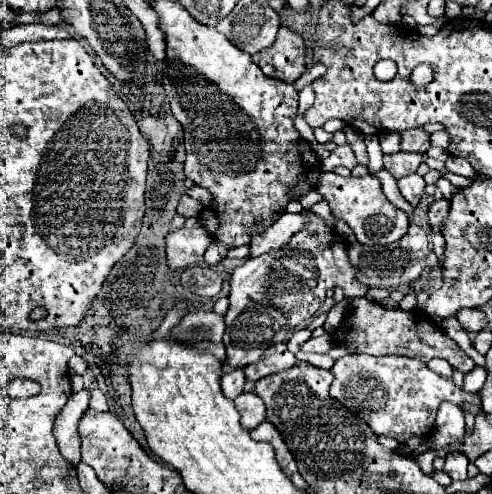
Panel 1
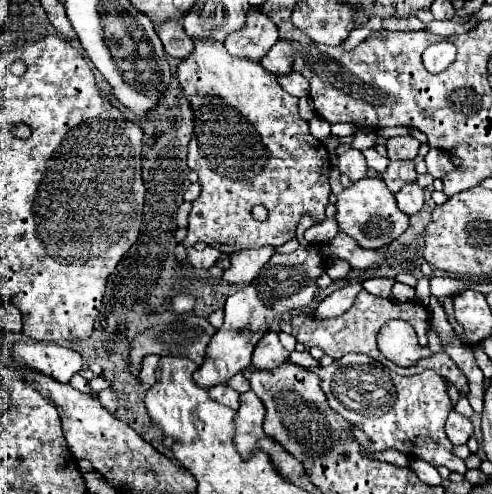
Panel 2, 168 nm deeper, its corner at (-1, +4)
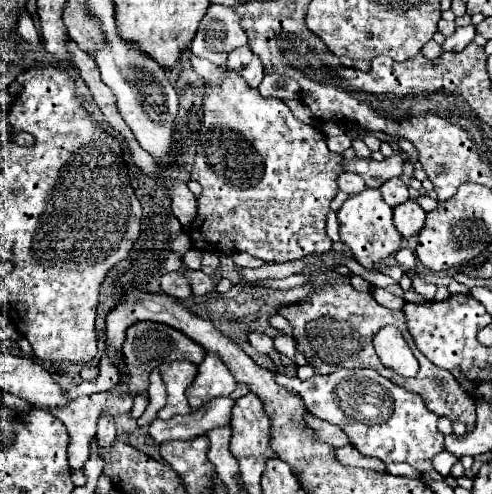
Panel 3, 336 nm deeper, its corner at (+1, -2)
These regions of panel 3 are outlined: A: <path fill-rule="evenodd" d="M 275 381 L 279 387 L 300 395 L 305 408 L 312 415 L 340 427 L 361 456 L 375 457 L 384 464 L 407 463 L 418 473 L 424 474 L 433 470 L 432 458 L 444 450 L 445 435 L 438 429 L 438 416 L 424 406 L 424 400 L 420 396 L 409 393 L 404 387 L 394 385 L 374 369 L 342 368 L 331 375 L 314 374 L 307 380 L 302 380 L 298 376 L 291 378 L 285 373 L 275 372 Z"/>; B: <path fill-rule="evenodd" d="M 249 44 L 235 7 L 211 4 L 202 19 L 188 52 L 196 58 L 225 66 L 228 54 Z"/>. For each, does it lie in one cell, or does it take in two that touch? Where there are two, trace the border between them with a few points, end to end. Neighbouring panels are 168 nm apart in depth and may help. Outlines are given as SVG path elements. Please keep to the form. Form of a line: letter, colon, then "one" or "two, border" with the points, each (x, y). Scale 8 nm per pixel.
A: one
B: one

